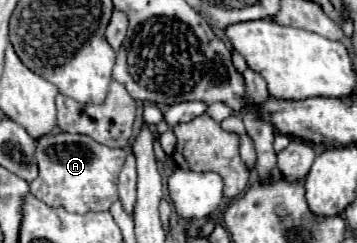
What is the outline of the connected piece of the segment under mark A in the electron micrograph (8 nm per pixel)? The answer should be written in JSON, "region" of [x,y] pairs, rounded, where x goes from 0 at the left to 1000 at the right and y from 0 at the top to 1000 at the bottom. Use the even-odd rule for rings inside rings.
{"region":[[[132,551],[104,576],[109,724],[81,757],[87,798],[137,848],[176,848],[216,881],[305,864],[305,848],[333,815],[328,733],[350,642],[350,617],[305,609],[232,551]]]}

